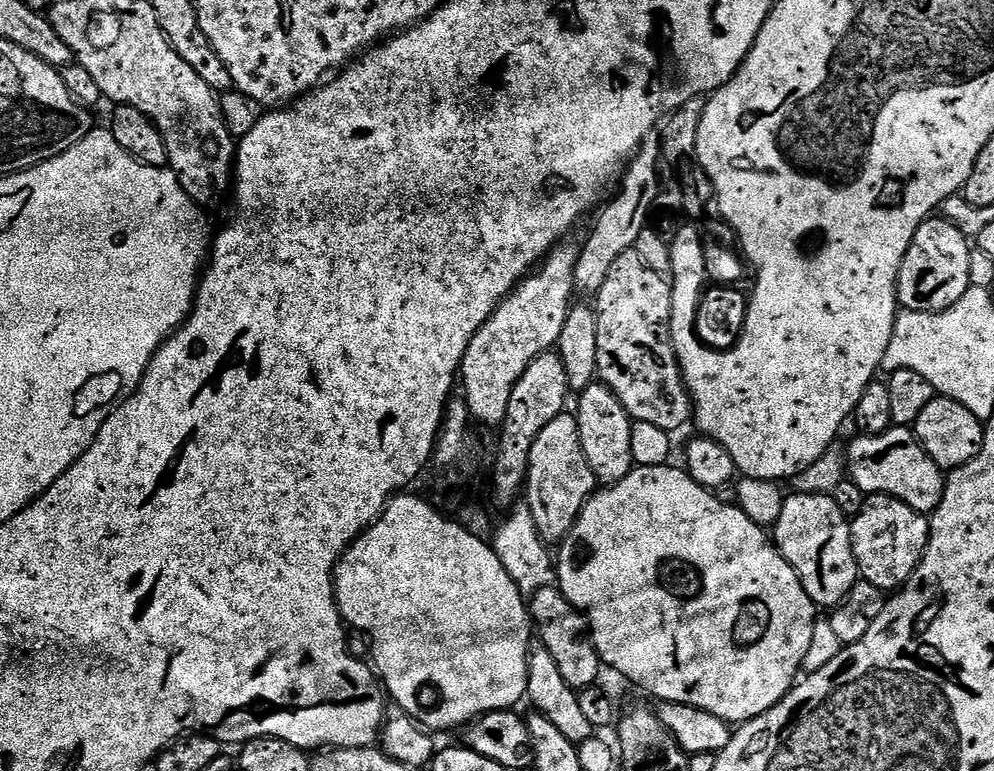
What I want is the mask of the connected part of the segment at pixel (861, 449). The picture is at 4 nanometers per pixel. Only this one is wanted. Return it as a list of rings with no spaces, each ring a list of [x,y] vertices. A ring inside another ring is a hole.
[[[893,426],[877,436],[857,435],[857,440],[846,448],[846,476],[864,494],[893,496],[915,512],[931,514],[942,502],[945,473],[932,461],[930,454],[916,439],[908,426]]]

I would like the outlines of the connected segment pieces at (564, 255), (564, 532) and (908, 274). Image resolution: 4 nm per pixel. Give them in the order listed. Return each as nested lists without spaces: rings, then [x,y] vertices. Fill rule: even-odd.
[[[572,238],[557,244],[544,257],[542,267],[525,276],[516,285],[515,290],[497,304],[494,314],[490,314],[490,318],[474,334],[470,346],[466,346],[466,354],[460,363],[458,380],[462,388],[464,384],[462,399],[467,404],[468,415],[473,421],[481,420],[484,424],[503,425],[506,406],[510,406],[510,390],[514,390],[518,378],[526,374],[526,366],[530,366],[530,362],[534,362],[538,354],[553,351],[559,345],[562,326],[566,326],[568,311],[574,306],[574,299],[572,300],[576,292],[574,266],[578,262],[579,253],[580,244],[572,241]]]
[[[564,411],[549,422],[534,438],[534,446],[530,446],[530,462],[528,463],[528,483],[526,485],[526,506],[530,514],[534,514],[534,526],[538,526],[538,534],[549,546],[559,545],[560,541],[567,538],[578,514],[586,506],[586,502],[597,491],[596,475],[586,462],[586,454],[582,454],[582,442],[578,434],[578,422],[571,411]]]
[[[929,218],[918,226],[910,250],[902,258],[902,266],[896,283],[896,299],[905,312],[941,312],[966,290],[972,287],[970,282],[970,254],[973,245],[969,237],[962,234],[951,222],[943,218]]]

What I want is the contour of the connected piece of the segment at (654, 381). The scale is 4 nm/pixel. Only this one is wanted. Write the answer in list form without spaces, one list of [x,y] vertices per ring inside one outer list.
[[[635,250],[622,254],[622,258],[614,261],[614,266],[610,270],[610,274],[606,274],[606,283],[602,285],[602,290],[596,293],[594,297],[594,307],[596,309],[596,317],[598,318],[598,366],[596,374],[599,383],[604,384],[618,398],[618,402],[622,402],[622,406],[626,410],[626,414],[632,417],[635,422],[651,422],[654,426],[666,430],[673,434],[679,433],[679,428],[684,428],[694,416],[692,406],[692,395],[688,393],[688,388],[684,384],[684,375],[680,369],[680,363],[676,357],[674,350],[674,342],[672,341],[672,286],[671,283],[661,273],[650,270],[650,266],[646,266],[646,262],[642,262],[642,258],[638,256]]]

